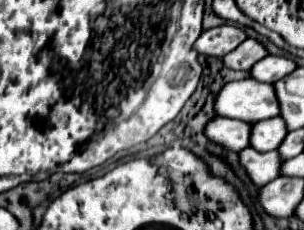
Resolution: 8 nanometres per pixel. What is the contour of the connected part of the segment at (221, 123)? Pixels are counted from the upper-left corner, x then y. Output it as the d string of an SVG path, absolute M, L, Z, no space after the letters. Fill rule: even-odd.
M216 117L206 125L206 137L232 149L242 151L250 147L250 133L252 123L240 121L240 119L228 119L228 117Z

